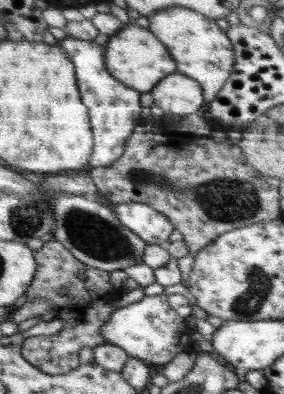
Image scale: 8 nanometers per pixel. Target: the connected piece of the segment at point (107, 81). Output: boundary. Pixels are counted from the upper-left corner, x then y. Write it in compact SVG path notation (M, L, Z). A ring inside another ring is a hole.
M70 34L61 41L60 45L76 64L83 101L91 111L96 141L91 168L112 166L124 156L136 127L142 124L142 91L126 85L112 75L112 71L108 69L106 45L78 39Z

